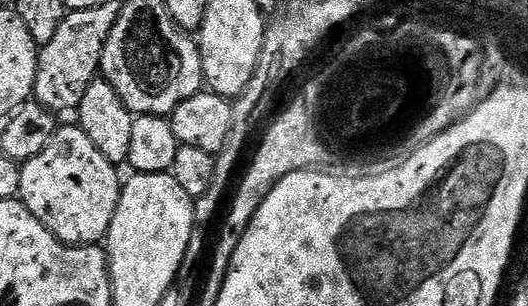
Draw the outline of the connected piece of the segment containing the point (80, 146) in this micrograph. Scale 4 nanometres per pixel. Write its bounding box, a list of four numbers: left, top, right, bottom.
[19,125,123,247]

